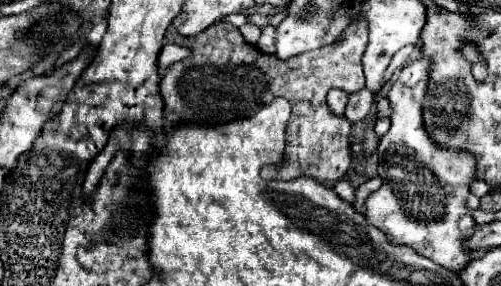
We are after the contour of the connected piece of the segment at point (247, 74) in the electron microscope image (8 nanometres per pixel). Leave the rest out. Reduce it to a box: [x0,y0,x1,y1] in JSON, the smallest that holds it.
[159,20,367,182]

